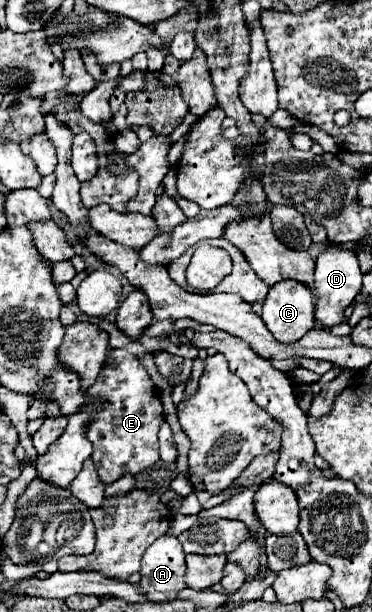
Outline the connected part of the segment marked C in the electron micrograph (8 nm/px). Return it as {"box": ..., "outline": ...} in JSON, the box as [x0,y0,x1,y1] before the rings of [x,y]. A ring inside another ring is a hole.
{"box":[262,280,316,342],"outline":[[[280,280],[278,284],[270,286],[268,296],[264,300],[262,320],[278,342],[296,342],[296,340],[300,340],[308,330],[312,330],[316,326],[312,288],[308,284],[300,284],[298,280]]]}

